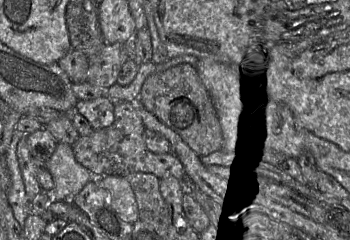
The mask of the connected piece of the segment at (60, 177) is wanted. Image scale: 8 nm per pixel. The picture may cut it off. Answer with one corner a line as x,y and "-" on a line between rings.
58,143
46,163
54,182
52,197
58,201
71,200
94,179
92,173
75,159
72,145

